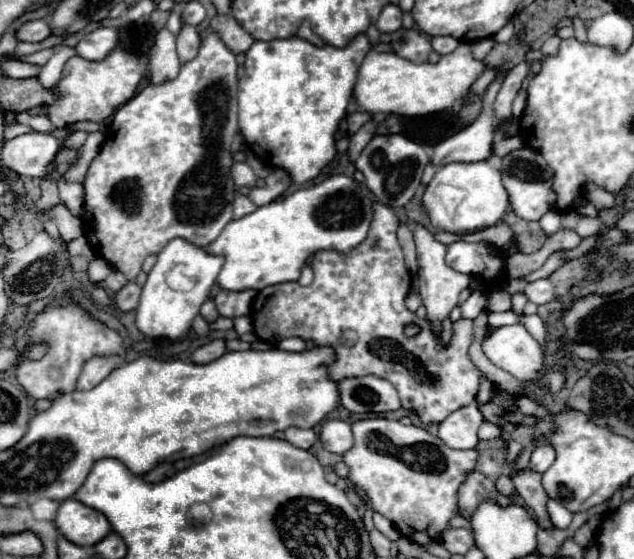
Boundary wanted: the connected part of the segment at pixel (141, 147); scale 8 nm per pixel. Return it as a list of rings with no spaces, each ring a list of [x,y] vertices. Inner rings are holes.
[[[208,30],[206,38],[202,38],[198,56],[184,64],[178,78],[172,82],[164,82],[158,86],[148,84],[142,92],[138,92],[138,96],[134,96],[132,100],[128,100],[116,114],[108,132],[106,142],[102,144],[98,156],[94,158],[94,162],[88,168],[86,174],[86,182],[84,182],[84,234],[88,238],[88,242],[92,244],[94,252],[102,258],[106,258],[110,262],[112,268],[120,270],[128,280],[136,280],[136,276],[142,270],[142,262],[148,254],[158,254],[172,238],[184,238],[188,242],[194,242],[198,246],[208,246],[212,240],[218,238],[218,234],[224,230],[224,226],[232,220],[232,200],[234,200],[234,182],[230,178],[230,166],[232,166],[232,154],[236,150],[244,148],[244,140],[238,132],[238,120],[236,120],[236,112],[238,112],[238,62],[236,62],[236,54],[220,40],[216,30]]]

